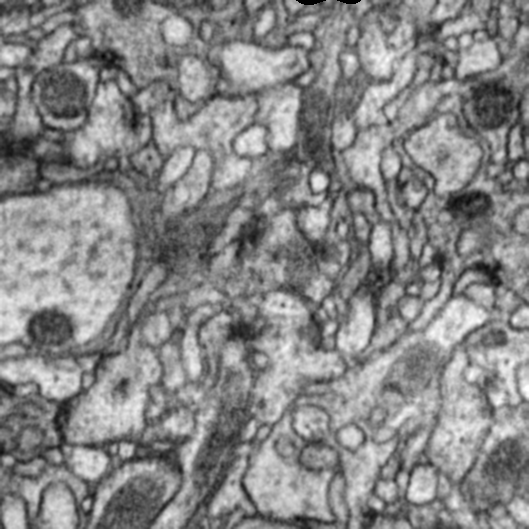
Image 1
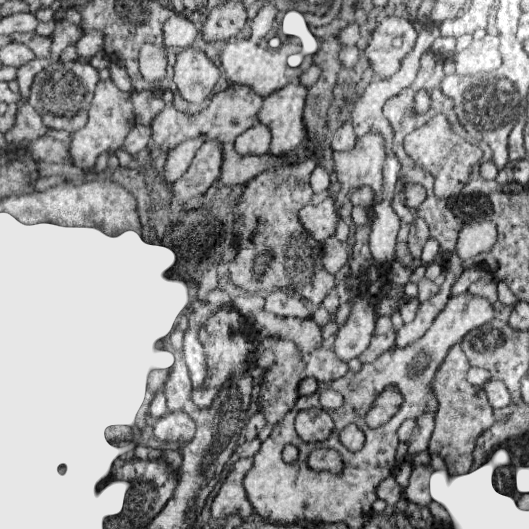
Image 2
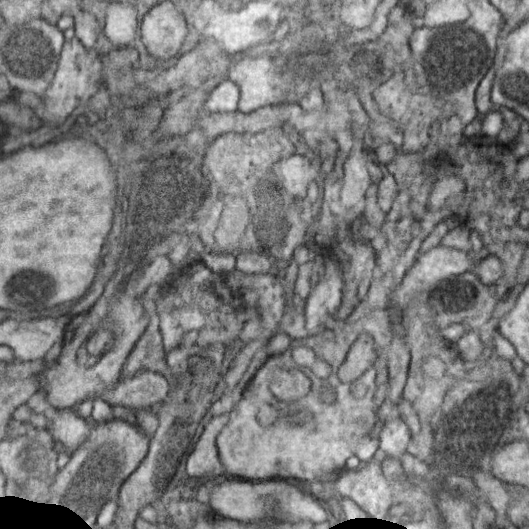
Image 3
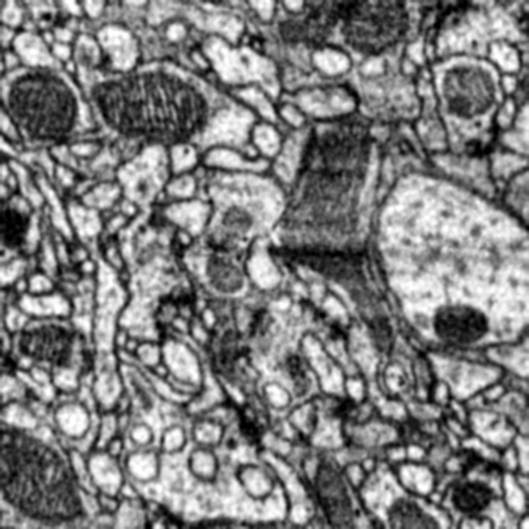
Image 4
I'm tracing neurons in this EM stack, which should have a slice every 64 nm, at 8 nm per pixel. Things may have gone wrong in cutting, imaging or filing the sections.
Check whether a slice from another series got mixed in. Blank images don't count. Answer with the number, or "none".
none

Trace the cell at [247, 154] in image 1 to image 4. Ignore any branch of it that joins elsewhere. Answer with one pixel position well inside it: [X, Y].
[265, 137]

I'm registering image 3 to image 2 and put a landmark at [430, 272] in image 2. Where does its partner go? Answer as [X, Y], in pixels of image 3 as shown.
[400, 227]

